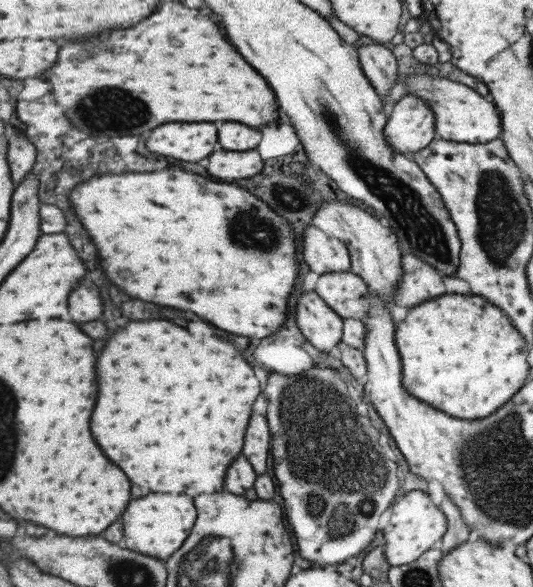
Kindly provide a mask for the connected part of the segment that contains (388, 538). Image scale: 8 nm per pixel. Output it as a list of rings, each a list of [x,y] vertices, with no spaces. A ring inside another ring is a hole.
[[[421,490],[407,491],[399,501],[392,502],[388,523],[384,525],[382,546],[385,560],[390,566],[401,566],[414,561],[427,549],[438,546],[446,531],[446,518],[439,506],[434,505],[428,494]]]

